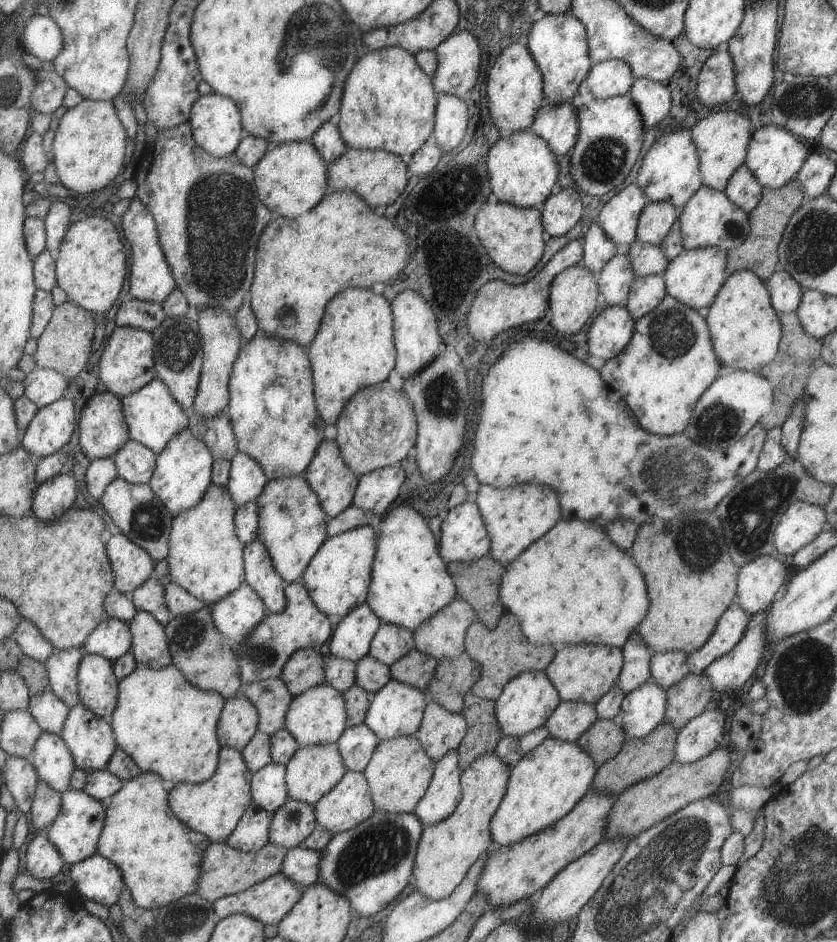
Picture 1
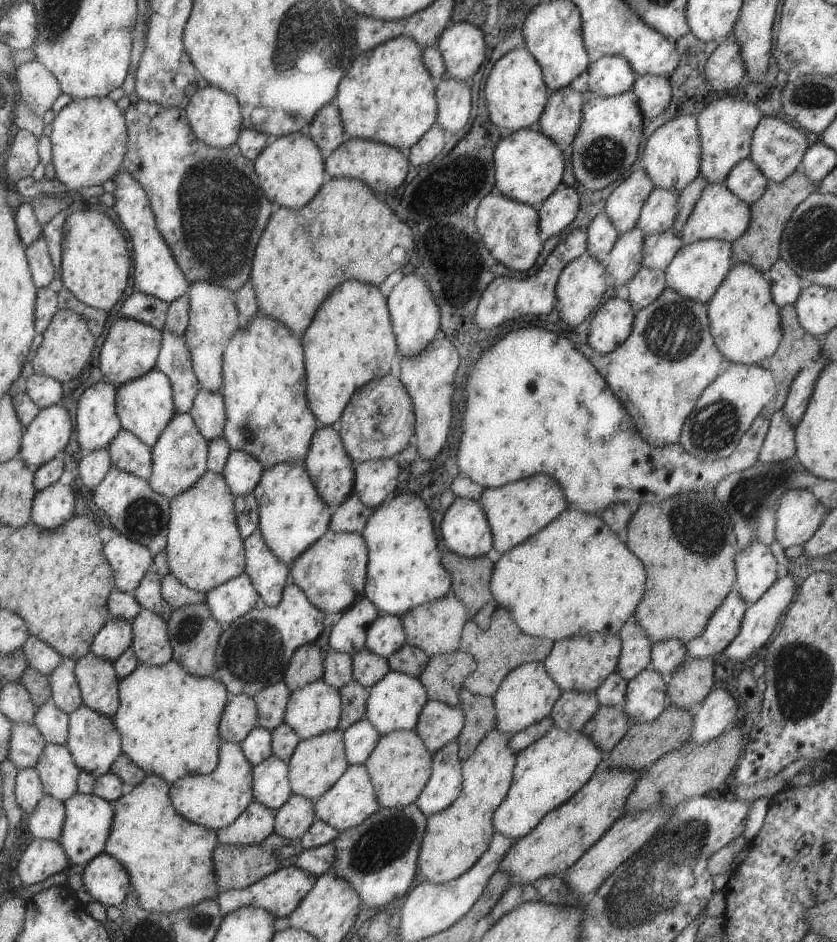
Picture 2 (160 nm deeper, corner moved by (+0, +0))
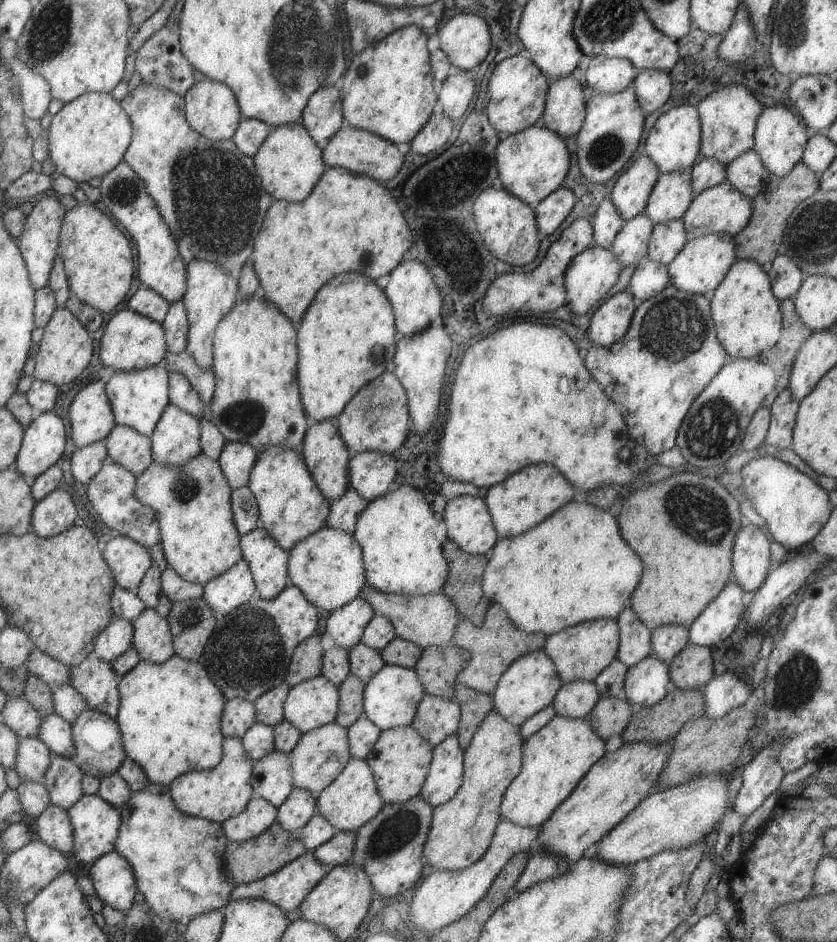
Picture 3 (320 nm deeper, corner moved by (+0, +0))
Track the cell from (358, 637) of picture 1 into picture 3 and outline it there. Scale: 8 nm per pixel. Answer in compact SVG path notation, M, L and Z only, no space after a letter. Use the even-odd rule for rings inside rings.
M359 596L329 614L326 632L333 638L335 646L349 651L360 642L365 626L374 616L371 606Z

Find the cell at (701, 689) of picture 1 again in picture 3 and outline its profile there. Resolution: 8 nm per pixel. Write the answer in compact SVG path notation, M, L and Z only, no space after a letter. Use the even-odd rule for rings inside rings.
M687 644L667 664L670 686L679 690L702 690L713 676L709 647Z

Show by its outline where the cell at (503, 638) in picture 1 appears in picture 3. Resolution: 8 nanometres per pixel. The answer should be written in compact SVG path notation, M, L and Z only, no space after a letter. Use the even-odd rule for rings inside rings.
M490 604L487 608L484 622L480 627L474 626L469 620L461 618L455 626L453 643L457 647L467 650L470 655L470 662L465 670L457 674L456 682L475 692L491 695L498 684L499 678L507 668L521 656L529 652L543 650L547 636L537 632L529 634L516 628L503 611L499 604Z

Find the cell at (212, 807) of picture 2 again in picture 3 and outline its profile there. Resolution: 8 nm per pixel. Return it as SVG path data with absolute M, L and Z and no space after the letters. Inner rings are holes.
M224 737L222 741L222 758L219 764L211 770L199 770L176 777L168 787L174 806L183 814L203 818L209 822L221 825L227 818L235 817L253 798L250 786L252 761L247 757L239 738Z

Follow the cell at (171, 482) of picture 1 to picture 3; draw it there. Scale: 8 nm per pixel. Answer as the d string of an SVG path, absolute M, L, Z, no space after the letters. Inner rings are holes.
M167 404L149 436L153 462L161 466L183 466L189 458L200 454L200 422L177 406Z

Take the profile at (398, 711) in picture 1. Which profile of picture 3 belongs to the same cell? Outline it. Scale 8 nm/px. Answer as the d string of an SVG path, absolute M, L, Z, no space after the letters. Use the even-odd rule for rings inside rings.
M387 665L383 666L367 682L363 690L363 715L381 732L383 730L409 726L415 717L417 704L424 696L423 686L417 674L411 668Z

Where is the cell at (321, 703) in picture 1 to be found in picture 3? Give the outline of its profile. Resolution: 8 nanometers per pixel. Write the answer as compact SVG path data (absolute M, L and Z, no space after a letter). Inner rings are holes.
M322 675L305 680L290 688L283 704L286 722L295 726L300 735L319 726L336 722L338 688Z

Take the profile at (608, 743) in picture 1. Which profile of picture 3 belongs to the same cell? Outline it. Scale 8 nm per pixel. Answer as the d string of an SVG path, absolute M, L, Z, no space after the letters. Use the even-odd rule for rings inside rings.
M600 696L586 719L591 724L591 730L605 743L611 735L622 734L631 718L631 710L625 698Z

